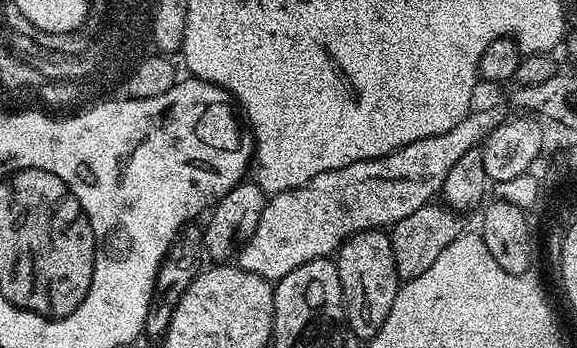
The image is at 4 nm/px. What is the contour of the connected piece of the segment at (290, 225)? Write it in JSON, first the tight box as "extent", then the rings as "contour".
{"extent":[236,107,503,281],"contour":[[[481,107],[478,111],[476,108],[470,110],[469,114],[463,117],[463,121],[459,121],[459,125],[447,127],[443,133],[429,134],[425,139],[410,143],[402,142],[398,151],[388,150],[383,157],[355,161],[351,165],[343,165],[343,169],[331,169],[327,173],[319,173],[319,177],[311,177],[311,181],[295,189],[287,189],[272,196],[266,202],[263,217],[259,217],[259,225],[255,225],[255,233],[251,233],[249,240],[237,252],[236,266],[264,279],[276,281],[287,277],[291,269],[307,265],[307,261],[332,256],[345,240],[359,234],[360,231],[391,228],[393,224],[403,220],[403,217],[408,217],[415,210],[432,204],[440,196],[443,181],[447,181],[447,173],[451,173],[455,161],[459,161],[463,153],[480,148],[485,138],[502,121],[503,115],[499,108]]]}

